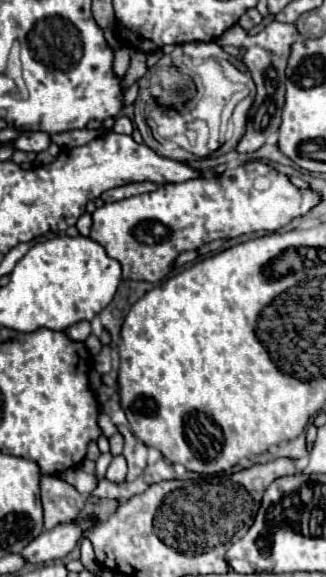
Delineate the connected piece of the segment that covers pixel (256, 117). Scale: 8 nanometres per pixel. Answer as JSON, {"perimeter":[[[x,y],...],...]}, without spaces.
{"perimeter":[[[271,21],[261,33],[257,35],[247,35],[239,25],[231,27],[229,31],[225,31],[219,37],[219,45],[237,45],[245,49],[245,65],[249,67],[253,81],[257,85],[257,95],[253,101],[253,107],[249,111],[249,119],[247,119],[247,133],[243,135],[243,139],[237,145],[239,153],[253,153],[257,151],[269,135],[277,133],[281,127],[281,109],[285,105],[285,67],[287,67],[287,57],[289,57],[289,49],[291,45],[299,39],[299,33],[295,29],[295,25],[291,23],[279,23],[279,21]]]}

